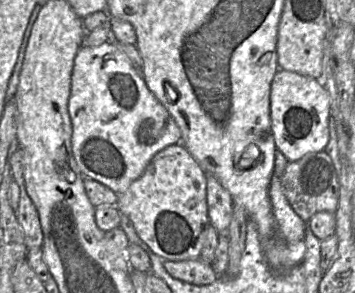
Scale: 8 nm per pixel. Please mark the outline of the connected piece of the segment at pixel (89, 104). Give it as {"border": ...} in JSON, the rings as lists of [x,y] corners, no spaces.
{"border":[[[108,40],[103,44],[95,47],[82,45],[79,48],[74,59],[74,65],[71,75],[71,90],[68,101],[68,111],[72,125],[72,152],[82,175],[84,177],[89,177],[102,183],[103,185],[112,189],[116,194],[125,192],[130,184],[142,175],[147,165],[156,153],[169,145],[181,143],[182,140],[181,130],[179,129],[178,125],[176,124],[169,111],[158,101],[154,94],[149,90],[143,76],[134,69],[134,67],[127,60],[122,51],[117,47],[116,41],[114,40]]]}

